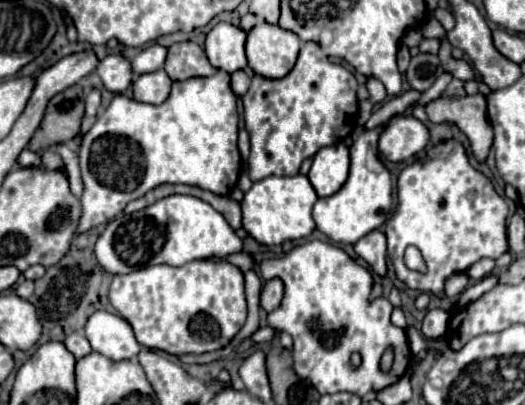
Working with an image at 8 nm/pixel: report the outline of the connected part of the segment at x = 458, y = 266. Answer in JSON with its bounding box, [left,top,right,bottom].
[385,141,509,299]

